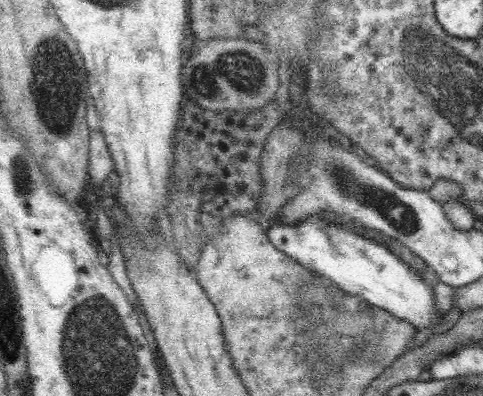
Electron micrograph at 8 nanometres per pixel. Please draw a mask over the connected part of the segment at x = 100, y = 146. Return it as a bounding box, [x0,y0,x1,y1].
[88,128,113,185]

